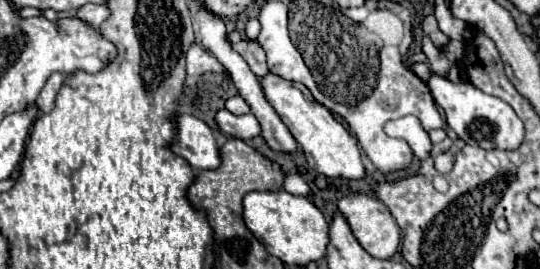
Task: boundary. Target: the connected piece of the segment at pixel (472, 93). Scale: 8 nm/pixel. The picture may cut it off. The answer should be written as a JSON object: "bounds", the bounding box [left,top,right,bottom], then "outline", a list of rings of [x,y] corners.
{"bounds":[427,76,523,150],"outline":[[[431,76],[427,86],[429,86],[435,102],[445,110],[449,128],[455,130],[455,134],[461,140],[465,140],[465,144],[479,146],[483,150],[495,150],[495,148],[515,150],[515,148],[521,146],[521,142],[523,142],[523,122],[519,120],[515,110],[507,102],[503,102],[501,98],[485,94],[469,82],[453,84],[451,80],[447,80],[443,76]]]}

